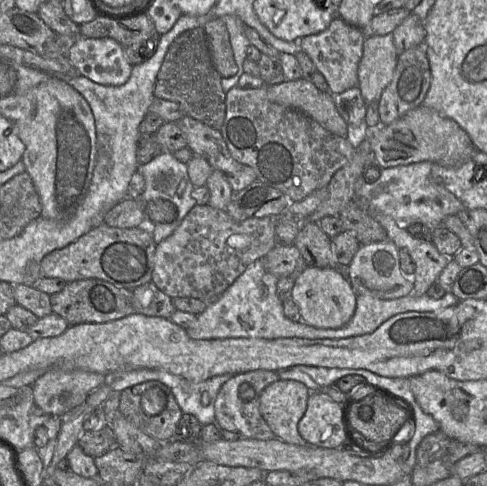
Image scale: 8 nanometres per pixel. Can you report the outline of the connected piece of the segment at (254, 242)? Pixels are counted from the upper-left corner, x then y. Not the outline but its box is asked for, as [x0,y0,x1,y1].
[151,204,282,303]

